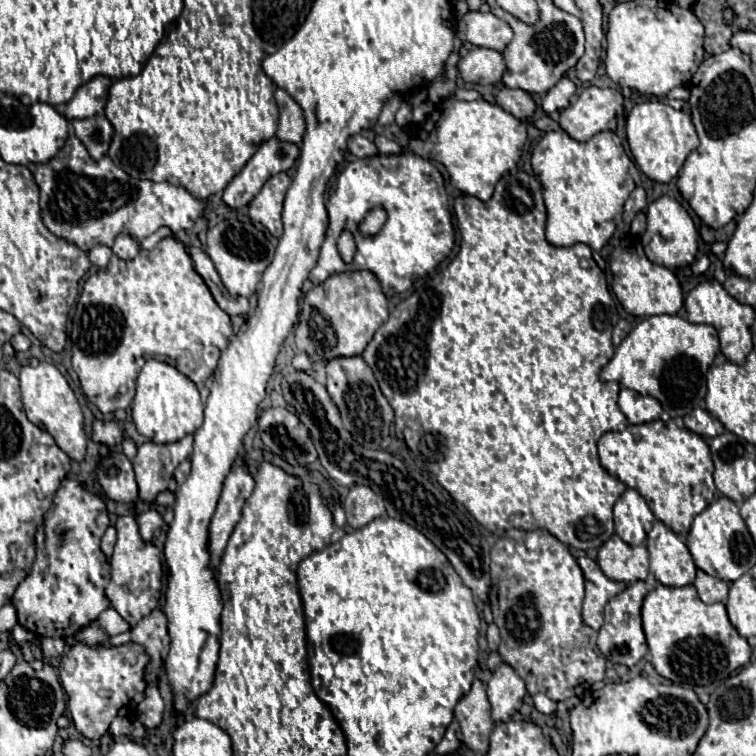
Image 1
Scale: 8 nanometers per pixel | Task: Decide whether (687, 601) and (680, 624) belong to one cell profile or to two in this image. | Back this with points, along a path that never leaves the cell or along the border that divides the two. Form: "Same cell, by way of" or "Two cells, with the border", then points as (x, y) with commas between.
Same cell, by way of (685, 613)

